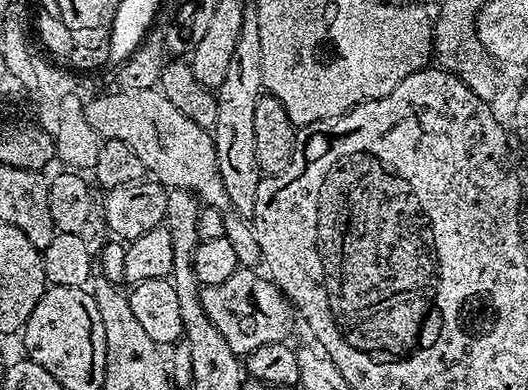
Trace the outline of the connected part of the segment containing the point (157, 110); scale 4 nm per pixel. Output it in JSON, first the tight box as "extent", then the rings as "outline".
{"extent":[85,88,230,209],"outline":[[[158,88],[124,92],[113,90],[107,96],[85,101],[86,120],[103,140],[132,146],[143,169],[163,188],[183,188],[193,192],[207,208],[229,209],[230,199],[218,169],[213,135],[188,118]]]}

